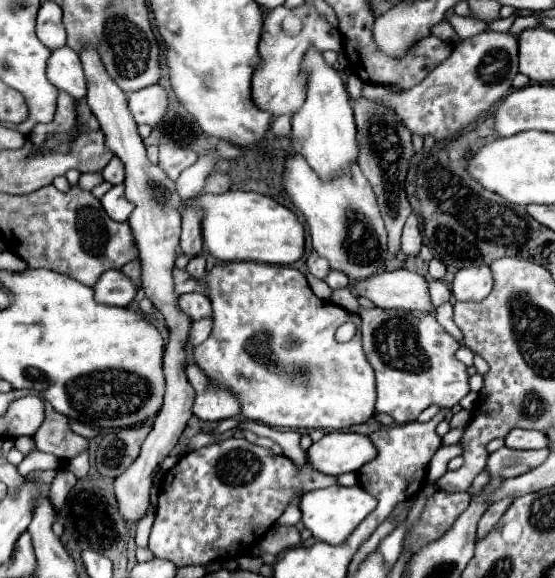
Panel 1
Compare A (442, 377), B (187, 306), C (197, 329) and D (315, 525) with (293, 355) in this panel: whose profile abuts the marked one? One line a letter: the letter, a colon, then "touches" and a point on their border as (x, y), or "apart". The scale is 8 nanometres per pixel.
A: touches (368, 361)
B: touches (210, 304)
C: touches (208, 335)
D: apart

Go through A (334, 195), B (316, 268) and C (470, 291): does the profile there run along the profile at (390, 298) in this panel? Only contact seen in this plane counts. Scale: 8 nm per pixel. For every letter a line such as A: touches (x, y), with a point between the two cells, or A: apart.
A: touches (367, 277)
B: apart
C: apart

